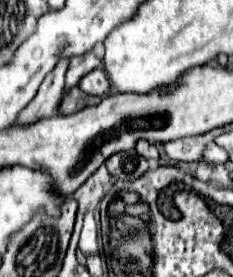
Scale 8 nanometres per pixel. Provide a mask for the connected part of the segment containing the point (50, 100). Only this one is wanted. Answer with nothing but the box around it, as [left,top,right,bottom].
[18,60,70,124]

